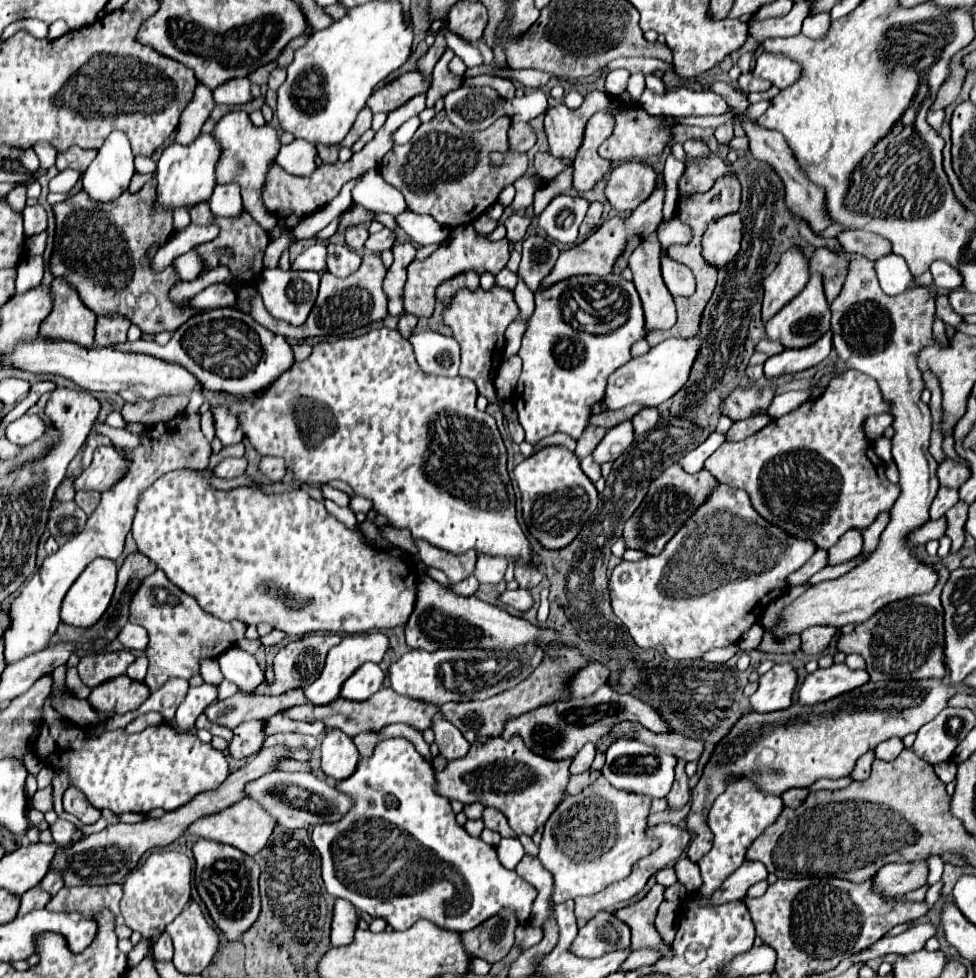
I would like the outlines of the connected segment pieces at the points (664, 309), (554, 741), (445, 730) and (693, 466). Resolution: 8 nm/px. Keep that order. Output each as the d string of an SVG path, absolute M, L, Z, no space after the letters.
M649 235L645 237L639 247L633 251L631 259L629 259L629 269L633 271L633 283L637 287L637 293L641 297L643 303L643 311L645 311L645 331L657 331L657 329L667 329L673 327L677 315L675 315L675 303L673 297L669 295L669 289L663 283L661 271L659 271L659 251L661 251L661 243L657 239L657 235Z
M605 685L599 687L593 695L583 697L583 699L571 699L567 703L555 703L555 705L545 705L535 711L529 711L505 725L503 739L511 739L513 735L519 735L525 745L547 759L573 759L579 749L585 743L593 743L597 751L605 753L607 747L613 745L613 741L623 739L623 733L613 733L613 727L623 723L623 721L633 721L639 723L641 727L653 731L653 733L669 733L669 723L657 715L657 709L649 707L647 703L639 701L633 695L623 695L615 691L613 687Z
M437 715L433 719L433 731L435 731L435 743L439 745L439 751L441 755L447 759L447 761L453 761L453 759L461 759L467 751L469 751L469 743L467 739L459 733L457 727L453 727L449 721L441 719L443 715Z
M713 433L705 443L701 443L697 449L693 449L691 453L687 453L679 463L687 473L695 473L699 469L703 469L703 463L709 459L709 455L725 441L725 435L721 433Z

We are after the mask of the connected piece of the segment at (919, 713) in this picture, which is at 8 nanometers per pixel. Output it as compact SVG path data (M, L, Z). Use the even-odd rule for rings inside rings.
M943 679L869 681L851 693L815 707L801 707L795 701L785 711L743 715L731 733L717 745L699 783L691 791L693 807L687 817L687 829L693 831L695 837L691 839L687 857L697 863L711 851L713 835L707 827L707 813L715 797L725 791L727 777L747 775L755 779L759 789L771 795L781 795L793 787L809 787L821 777L847 777L863 753L891 737L903 739L909 733L917 733L947 707L955 693L957 687L945 685Z

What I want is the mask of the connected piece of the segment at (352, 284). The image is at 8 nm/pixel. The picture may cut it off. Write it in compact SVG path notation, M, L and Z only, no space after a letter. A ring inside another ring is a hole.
M363 255L361 257L361 267L349 275L349 277L335 277L329 271L325 271L321 275L321 287L319 287L319 297L315 301L313 311L309 313L309 319L295 327L289 325L285 321L277 321L273 319L267 311L265 305L259 301L259 293L255 293L249 299L251 305L251 315L257 323L261 323L265 329L283 335L287 339L295 339L295 341L303 341L307 337L319 337L319 335L345 335L351 333L359 327L371 325L375 321L383 321L387 317L387 295L383 291L383 279L385 279L387 269L383 267L381 259L377 255Z

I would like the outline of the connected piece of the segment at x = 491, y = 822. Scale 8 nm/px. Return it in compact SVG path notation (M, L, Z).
M491 807L485 809L483 821L485 821L485 827L489 827L489 829L501 833L501 837L517 837L517 833L509 827L505 815L503 815L501 811L497 811L497 809L491 809Z

